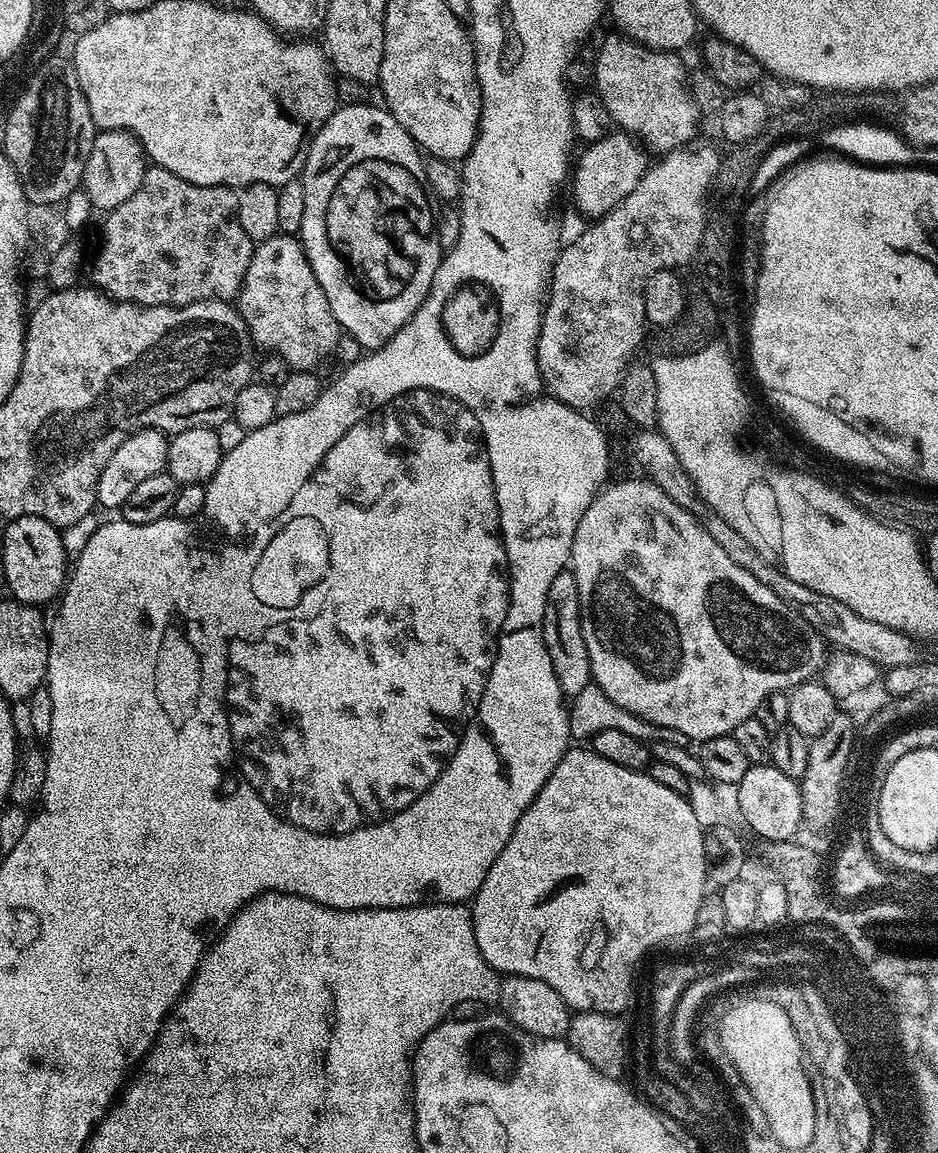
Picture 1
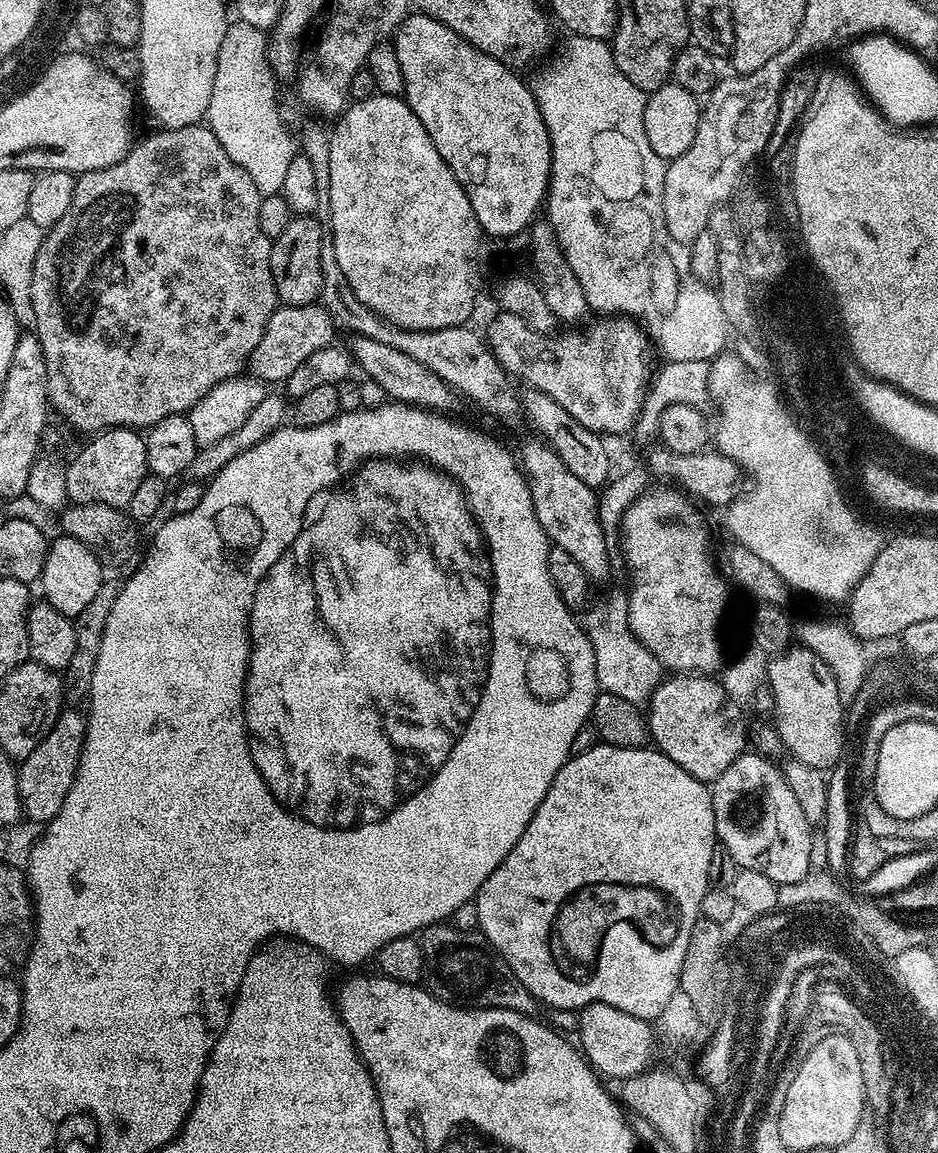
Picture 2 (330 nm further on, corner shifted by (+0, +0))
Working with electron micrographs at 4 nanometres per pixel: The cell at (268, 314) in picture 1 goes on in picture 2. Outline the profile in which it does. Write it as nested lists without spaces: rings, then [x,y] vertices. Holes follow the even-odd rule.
[[[353,335],[350,343],[350,355],[369,380],[378,382],[382,390],[386,390],[389,398],[396,402],[411,404],[417,408],[426,408],[441,414],[455,413],[455,408],[462,403],[461,397],[438,374],[426,370],[422,362],[414,362],[410,354],[402,354],[402,350],[394,350],[394,346],[386,346],[383,342],[374,342],[374,338]]]

